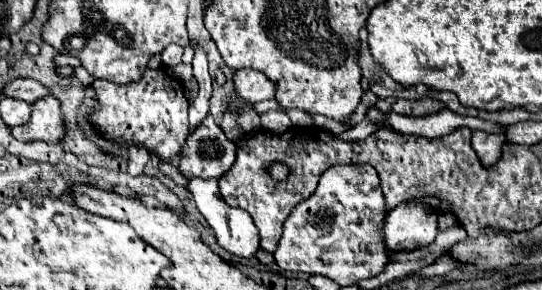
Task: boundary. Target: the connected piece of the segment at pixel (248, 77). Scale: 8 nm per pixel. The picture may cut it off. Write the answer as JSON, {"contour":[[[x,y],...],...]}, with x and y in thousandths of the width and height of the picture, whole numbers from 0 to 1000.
{"contour":[[[448,238],[434,252],[434,321],[456,355],[507,341],[507,293],[485,252]]]}

